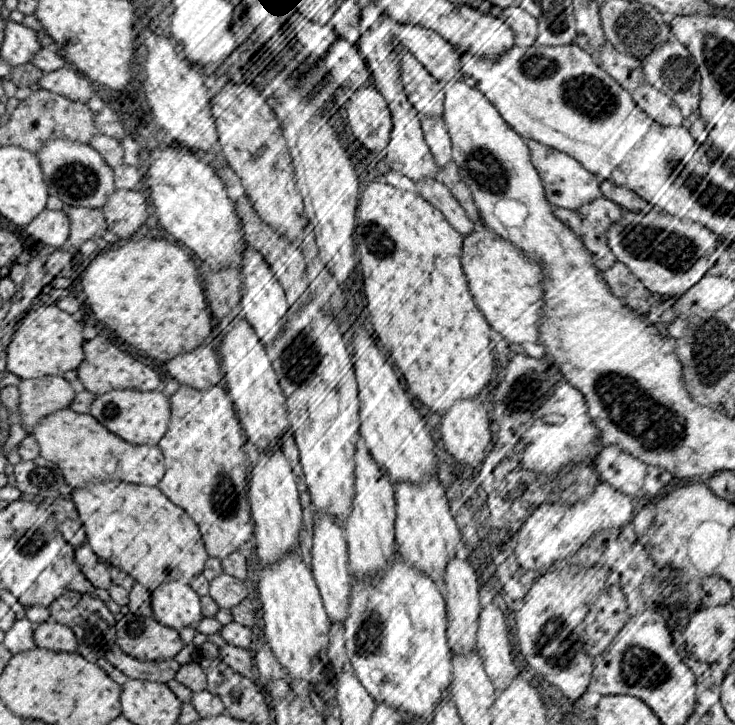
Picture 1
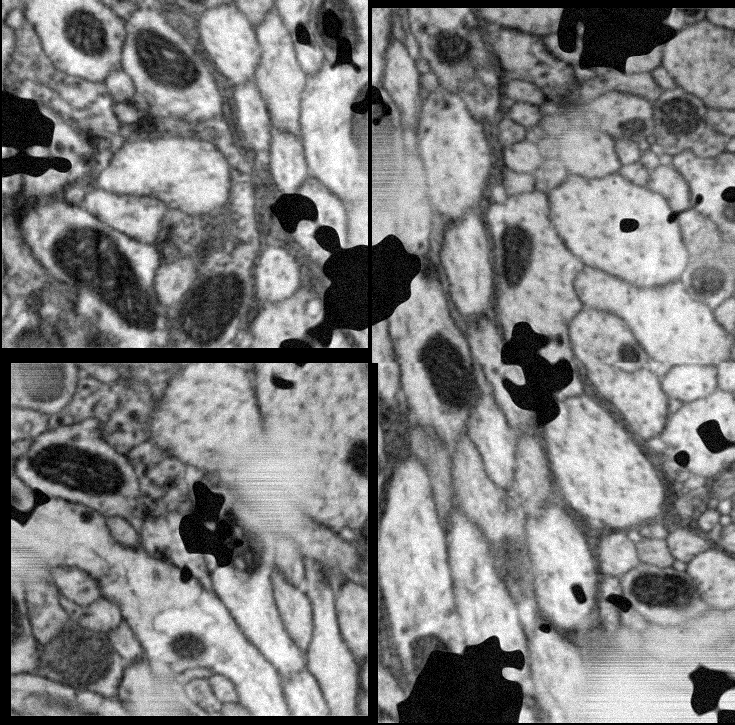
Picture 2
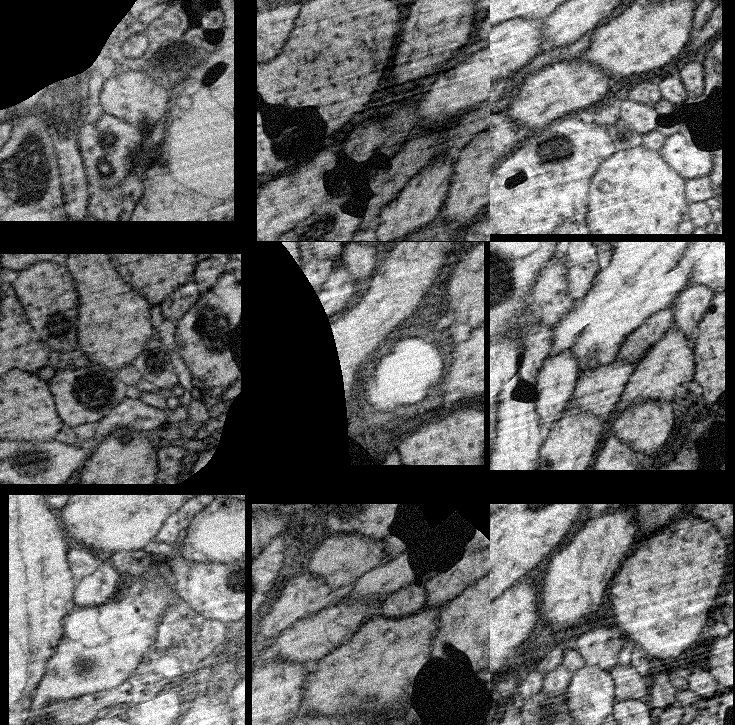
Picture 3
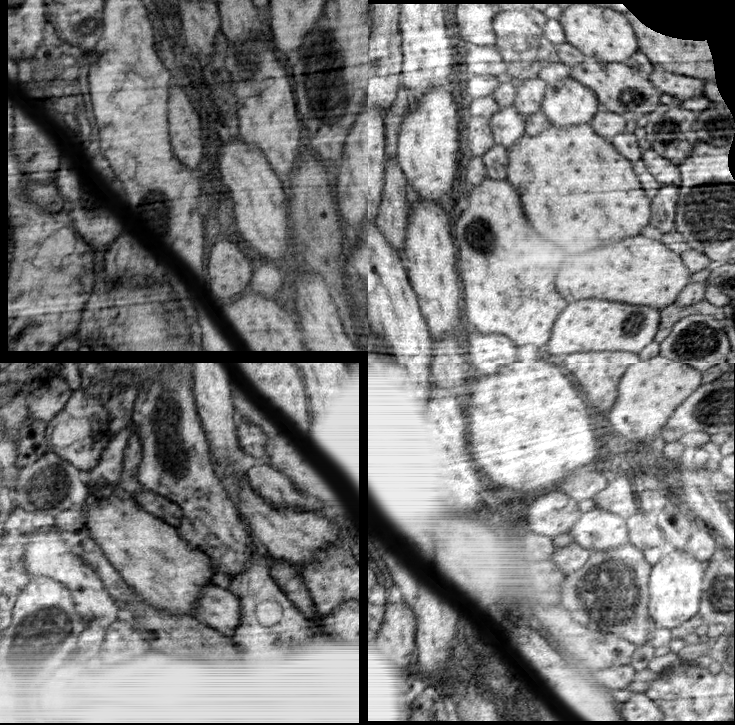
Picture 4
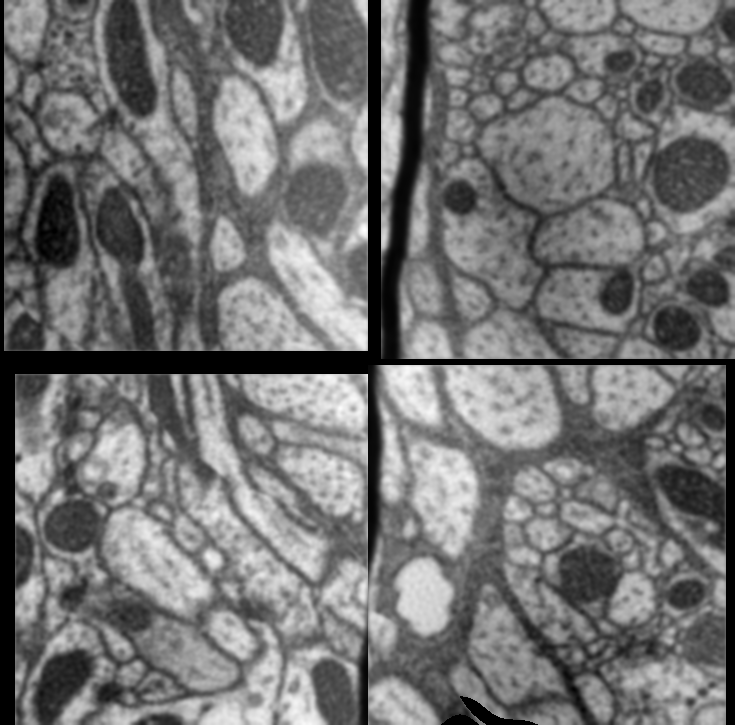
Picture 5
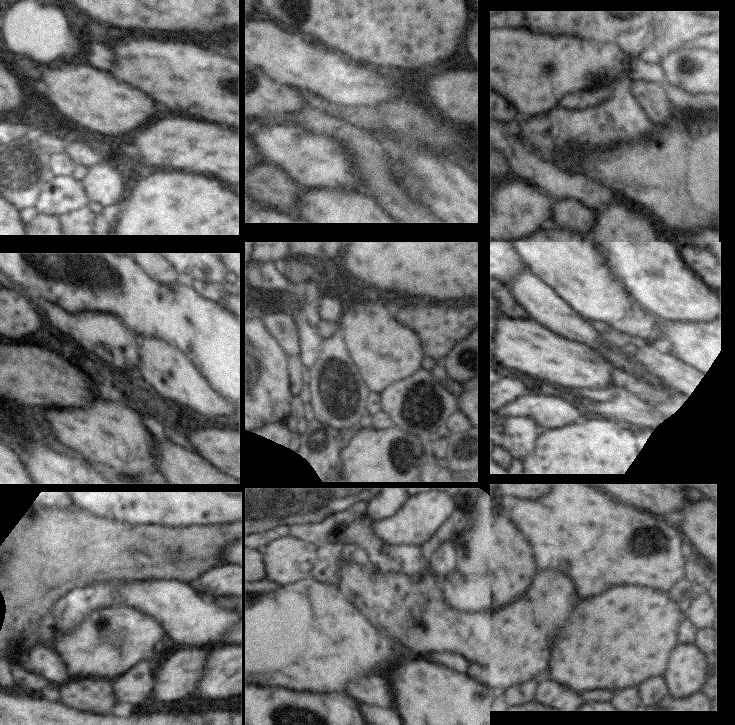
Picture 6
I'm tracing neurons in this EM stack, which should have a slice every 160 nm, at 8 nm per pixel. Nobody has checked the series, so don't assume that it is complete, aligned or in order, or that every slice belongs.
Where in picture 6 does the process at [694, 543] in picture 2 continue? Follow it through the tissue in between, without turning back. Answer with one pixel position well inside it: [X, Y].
[44, 228]

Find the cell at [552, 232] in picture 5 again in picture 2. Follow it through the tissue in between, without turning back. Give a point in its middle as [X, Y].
[672, 330]

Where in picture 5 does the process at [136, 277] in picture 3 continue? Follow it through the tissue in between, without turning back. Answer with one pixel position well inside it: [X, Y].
[556, 157]

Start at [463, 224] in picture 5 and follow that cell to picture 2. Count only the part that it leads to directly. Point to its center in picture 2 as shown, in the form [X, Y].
[536, 293]

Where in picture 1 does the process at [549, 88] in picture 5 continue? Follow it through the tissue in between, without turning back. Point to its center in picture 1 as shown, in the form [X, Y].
[177, 603]

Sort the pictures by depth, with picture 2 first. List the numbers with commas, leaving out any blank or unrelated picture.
2, 1, 3, 6, 4, 5

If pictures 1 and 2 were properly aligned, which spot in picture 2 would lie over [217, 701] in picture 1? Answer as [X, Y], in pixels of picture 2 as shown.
[541, 45]

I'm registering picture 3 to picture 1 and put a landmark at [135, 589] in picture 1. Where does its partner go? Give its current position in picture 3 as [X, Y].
[689, 207]

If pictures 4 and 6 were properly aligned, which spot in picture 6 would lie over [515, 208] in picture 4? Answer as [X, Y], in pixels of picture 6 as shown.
[654, 583]

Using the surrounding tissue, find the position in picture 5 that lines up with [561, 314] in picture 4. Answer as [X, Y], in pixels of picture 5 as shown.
[547, 284]

